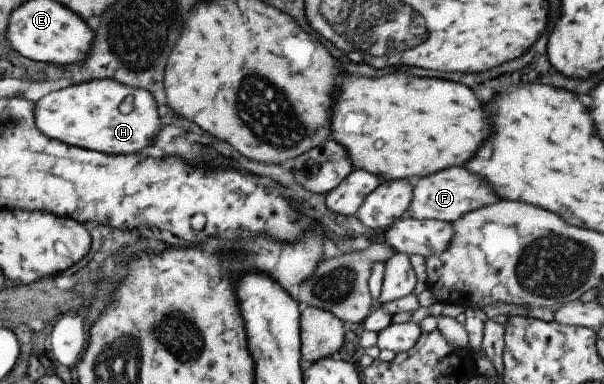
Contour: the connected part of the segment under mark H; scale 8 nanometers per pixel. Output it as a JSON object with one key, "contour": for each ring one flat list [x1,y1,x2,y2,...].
{"contour":[[111,79,88,80,50,92,35,102,33,118,35,128,47,138,103,154,135,154,153,140,161,122,150,92]]}

